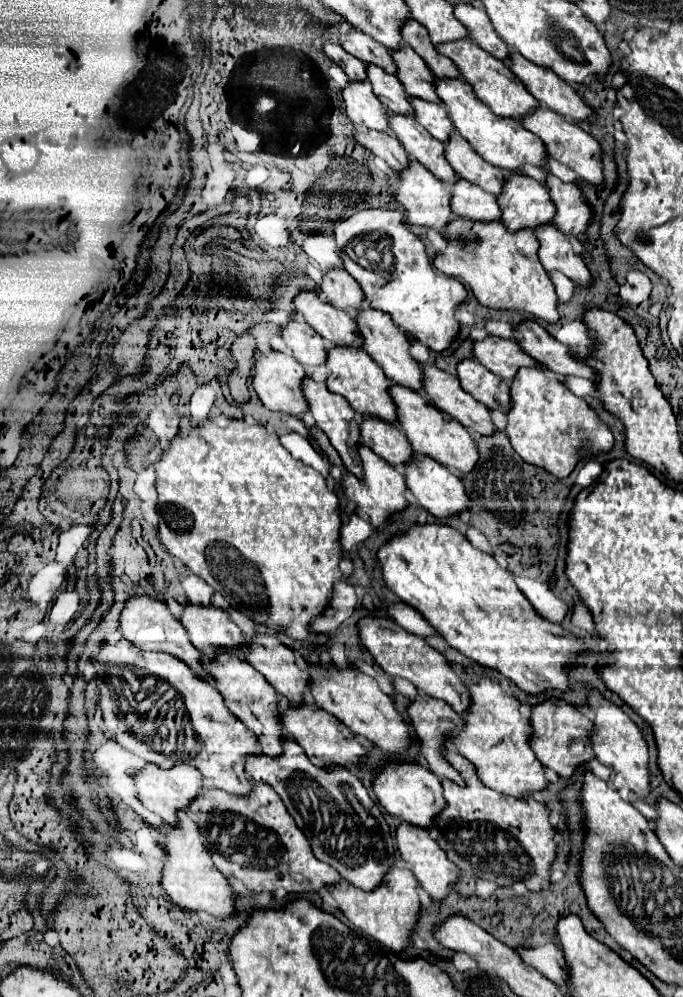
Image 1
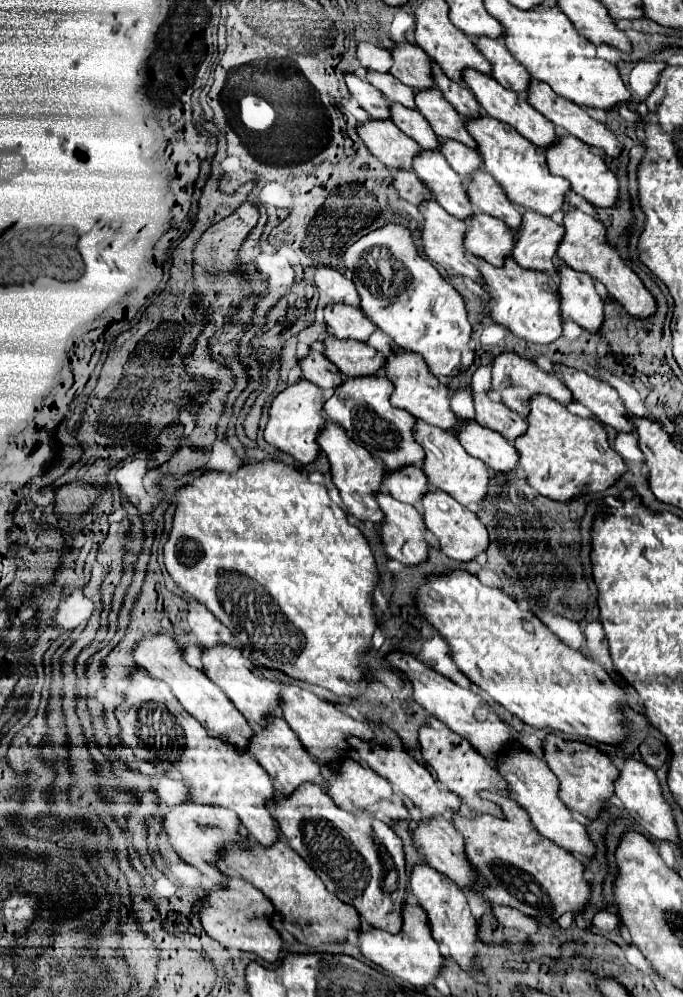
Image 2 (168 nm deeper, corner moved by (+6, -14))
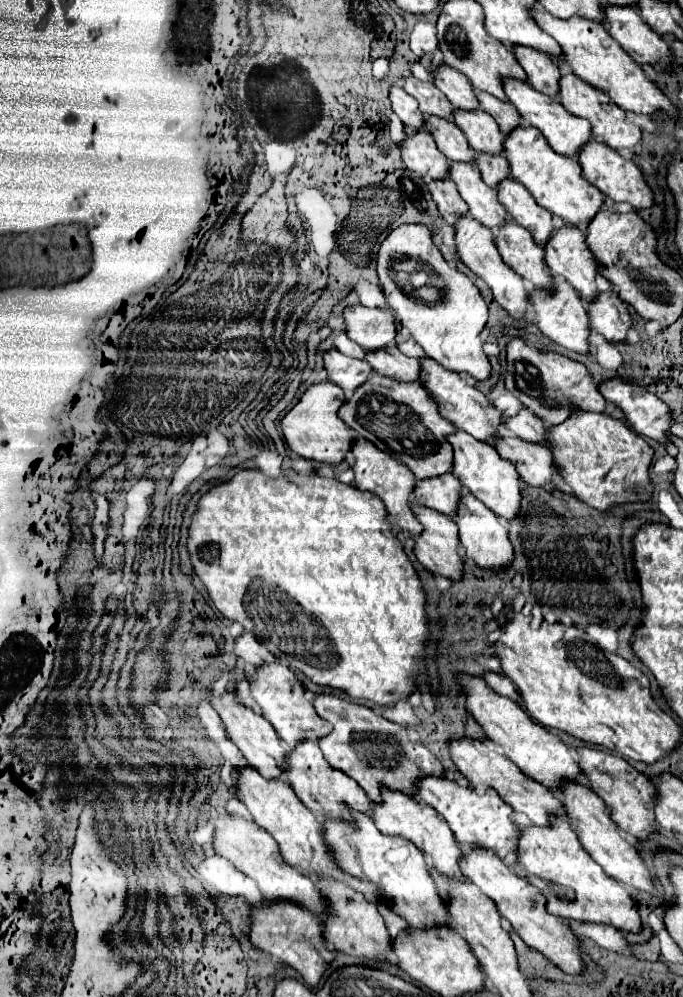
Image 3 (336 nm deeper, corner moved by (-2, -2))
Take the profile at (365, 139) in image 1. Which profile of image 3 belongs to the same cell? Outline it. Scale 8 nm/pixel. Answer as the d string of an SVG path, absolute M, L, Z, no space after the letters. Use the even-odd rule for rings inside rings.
M445 178L445 180L433 180L427 184L429 188L429 194L433 196L437 208L439 208L439 214L449 222L449 224L455 224L457 216L465 214L467 212L467 204L461 200L459 192L457 192L457 186L453 180Z

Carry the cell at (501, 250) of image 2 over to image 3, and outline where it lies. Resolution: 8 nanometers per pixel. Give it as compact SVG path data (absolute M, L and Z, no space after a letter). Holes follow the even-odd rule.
M507 220L495 234L495 246L511 270L531 280L535 288L551 290L551 272L543 260L543 248L533 242L529 230Z

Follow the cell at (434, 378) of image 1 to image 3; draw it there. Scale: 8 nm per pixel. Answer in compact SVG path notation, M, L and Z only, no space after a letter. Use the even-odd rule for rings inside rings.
M495 438L497 452L503 454L505 460L513 462L519 476L531 484L545 490L555 490L553 482L553 466L551 466L551 450L543 444L525 442L521 438Z

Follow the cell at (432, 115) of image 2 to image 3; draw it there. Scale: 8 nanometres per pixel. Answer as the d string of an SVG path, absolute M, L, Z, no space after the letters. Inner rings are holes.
M453 110L453 122L463 130L469 144L487 154L503 150L503 134L493 118L481 110Z

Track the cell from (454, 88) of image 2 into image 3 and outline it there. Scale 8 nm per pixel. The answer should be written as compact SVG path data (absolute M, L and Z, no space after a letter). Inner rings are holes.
M477 92L477 100L481 102L481 110L495 118L495 122L499 124L503 134L509 134L515 126L521 124L521 118L519 118L515 106L511 106L509 102L503 102L487 92Z

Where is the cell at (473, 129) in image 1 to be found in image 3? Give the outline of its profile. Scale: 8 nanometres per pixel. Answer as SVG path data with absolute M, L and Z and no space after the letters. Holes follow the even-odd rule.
M517 126L515 130L511 130L511 134L505 136L503 156L509 162L511 178L521 182L537 204L541 204L551 214L559 216L565 224L587 224L595 216L595 212L599 212L603 204L603 194L585 178L581 178L581 166L577 158L557 154L549 146L549 142L545 142L543 134L537 128Z

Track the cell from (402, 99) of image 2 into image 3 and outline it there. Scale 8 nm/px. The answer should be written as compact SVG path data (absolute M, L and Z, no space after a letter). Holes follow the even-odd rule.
M403 76L403 90L419 102L419 110L423 114L449 118L453 112L453 104L439 88L435 88L433 82L423 82L415 76Z

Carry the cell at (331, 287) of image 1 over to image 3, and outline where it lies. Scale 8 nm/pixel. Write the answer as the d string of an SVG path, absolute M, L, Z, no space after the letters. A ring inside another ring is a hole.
M361 304L345 306L347 336L357 342L363 350L373 352L385 348L395 338L395 318L389 310L367 308Z

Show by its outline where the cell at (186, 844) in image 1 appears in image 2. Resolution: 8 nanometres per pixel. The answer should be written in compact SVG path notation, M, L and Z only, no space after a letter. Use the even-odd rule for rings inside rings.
M227 876L227 884L227 890L213 892L201 908L201 922L205 932L225 948L253 952L259 958L275 964L279 960L279 952L283 950L283 938L271 926L271 918L275 916L273 902L243 878Z

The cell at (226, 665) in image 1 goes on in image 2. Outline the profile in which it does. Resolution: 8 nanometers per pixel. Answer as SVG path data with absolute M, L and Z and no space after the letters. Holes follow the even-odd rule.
M273 718L273 722L265 726L265 730L257 732L257 742L253 742L253 750L249 750L249 754L257 758L257 762L267 770L267 774L273 778L275 790L283 796L293 794L305 782L317 784L327 792L327 774L317 762L313 762L297 734L289 728L289 724L283 718Z

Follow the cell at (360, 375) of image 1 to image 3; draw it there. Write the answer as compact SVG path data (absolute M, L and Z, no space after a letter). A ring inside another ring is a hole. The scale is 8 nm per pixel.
M371 374L365 386L359 386L349 398L345 398L339 416L361 438L403 462L419 480L451 470L453 448L445 436L457 428L441 418L435 400L429 398L427 390L419 382L393 382L393 378Z

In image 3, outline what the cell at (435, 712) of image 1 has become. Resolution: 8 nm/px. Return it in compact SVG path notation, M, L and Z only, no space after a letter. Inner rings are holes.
M457 738L457 740L447 742L447 750L449 750L453 764L469 780L471 786L485 784L485 786L497 790L497 794L501 794L501 798L505 798L505 802L513 810L525 814L531 820L531 824L547 826L547 814L561 808L561 800L549 788L545 788L545 786L541 786L541 782L525 776L509 758L491 750L485 742L473 740L473 738Z

